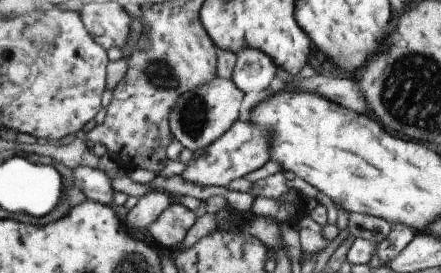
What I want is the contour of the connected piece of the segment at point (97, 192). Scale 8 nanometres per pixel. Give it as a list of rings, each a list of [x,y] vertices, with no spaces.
[[[75,167],[72,171],[75,187],[84,193],[87,200],[103,205],[113,204],[114,191],[111,189],[111,181],[103,171],[88,167]]]

